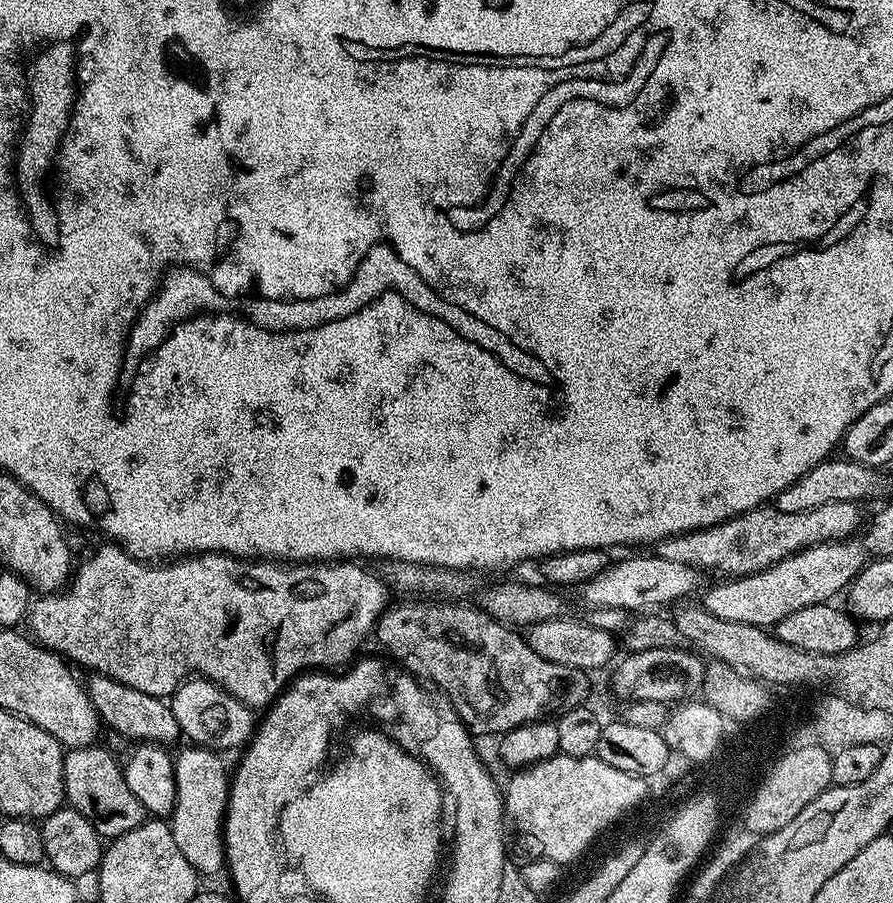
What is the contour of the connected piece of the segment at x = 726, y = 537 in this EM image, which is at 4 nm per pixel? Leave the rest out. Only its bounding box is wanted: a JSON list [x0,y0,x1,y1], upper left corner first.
[658,500,861,578]

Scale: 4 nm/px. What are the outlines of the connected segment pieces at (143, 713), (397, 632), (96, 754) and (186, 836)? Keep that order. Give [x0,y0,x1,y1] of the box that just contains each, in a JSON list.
[[86,674,182,746],[374,603,588,735],[64,747,146,838],[170,746,230,876]]

